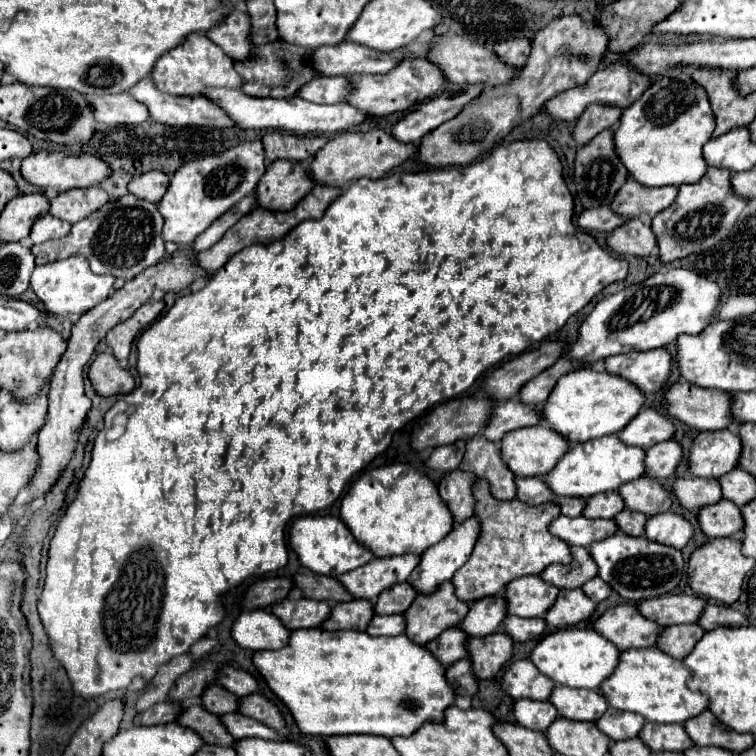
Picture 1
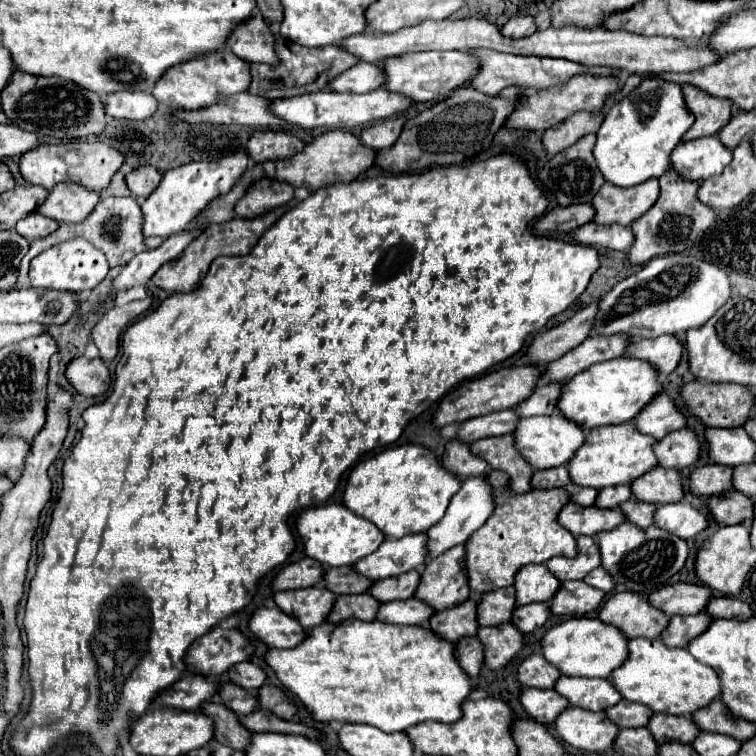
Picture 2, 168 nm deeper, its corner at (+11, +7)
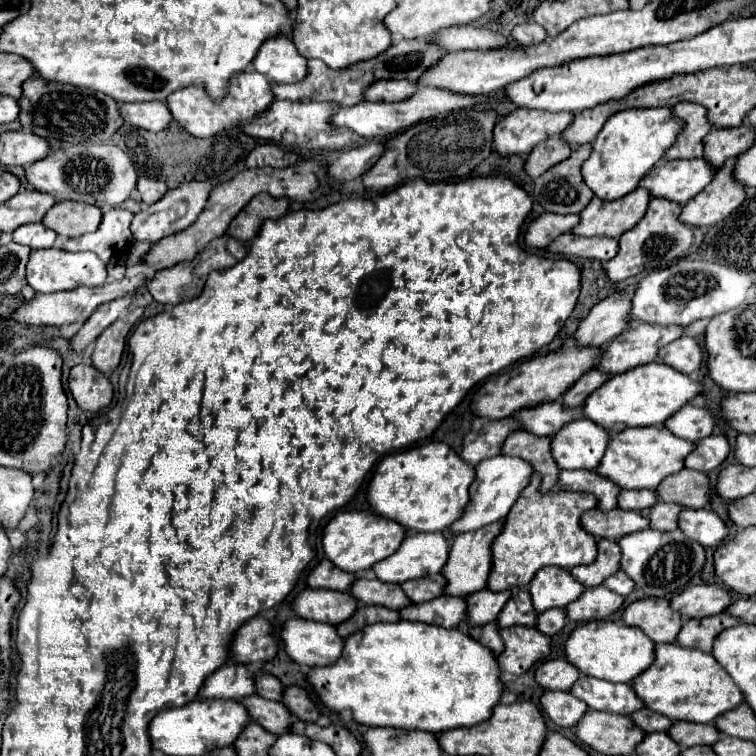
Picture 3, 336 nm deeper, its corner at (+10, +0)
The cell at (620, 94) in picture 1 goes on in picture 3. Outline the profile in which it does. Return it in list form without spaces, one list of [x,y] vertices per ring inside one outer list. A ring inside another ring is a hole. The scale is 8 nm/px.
[[[518,108],[502,118],[494,128],[494,148],[500,156],[528,154],[536,144],[550,136],[560,136],[570,124],[572,114]]]

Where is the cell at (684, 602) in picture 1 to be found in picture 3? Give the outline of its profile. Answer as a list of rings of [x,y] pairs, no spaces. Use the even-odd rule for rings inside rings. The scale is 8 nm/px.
[[[718,584],[690,586],[672,598],[672,608],[682,612],[684,618],[704,618],[724,612],[732,602],[732,594]]]

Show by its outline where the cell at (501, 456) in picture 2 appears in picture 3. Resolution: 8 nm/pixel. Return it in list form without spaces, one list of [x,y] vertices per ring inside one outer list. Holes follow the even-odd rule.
[[[518,430],[506,438],[502,454],[522,456],[524,460],[530,460],[534,470],[544,476],[540,492],[550,492],[556,486],[560,476],[560,468],[552,458],[550,444],[552,444],[552,438],[548,438],[548,448],[546,448],[546,436],[534,436],[530,432]]]

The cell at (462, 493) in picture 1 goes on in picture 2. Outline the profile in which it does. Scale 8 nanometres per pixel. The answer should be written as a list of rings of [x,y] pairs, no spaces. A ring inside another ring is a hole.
[[[455,439],[445,445],[445,453],[441,457],[441,463],[459,481],[465,481],[469,477],[479,477],[487,471],[487,463],[483,459],[471,455],[469,445],[459,443]]]

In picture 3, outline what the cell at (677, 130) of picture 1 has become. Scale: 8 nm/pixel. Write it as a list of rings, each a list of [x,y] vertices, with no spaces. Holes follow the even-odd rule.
[[[632,108],[610,116],[592,142],[590,158],[582,164],[582,178],[586,186],[600,200],[610,202],[626,196],[664,156],[666,148],[674,144],[680,130],[682,122],[670,116],[670,108]]]

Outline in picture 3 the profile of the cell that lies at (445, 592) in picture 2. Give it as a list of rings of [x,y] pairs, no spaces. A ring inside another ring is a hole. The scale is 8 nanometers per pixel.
[[[506,518],[492,522],[488,526],[482,526],[478,530],[472,530],[472,532],[462,532],[460,536],[454,538],[454,544],[452,544],[452,550],[450,550],[450,560],[448,560],[446,568],[442,570],[446,580],[450,580],[450,588],[446,588],[448,596],[468,596],[468,594],[478,592],[480,588],[486,586],[488,574],[490,574],[490,568],[492,568],[490,546],[492,546],[494,538],[502,532],[504,522],[506,522]]]

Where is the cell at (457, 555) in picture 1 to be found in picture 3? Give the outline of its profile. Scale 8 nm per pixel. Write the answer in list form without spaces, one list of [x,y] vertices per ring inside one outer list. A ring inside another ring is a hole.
[[[498,454],[498,456],[492,456],[490,460],[482,460],[476,466],[476,480],[470,486],[472,500],[466,506],[466,512],[450,526],[450,530],[454,534],[466,532],[466,530],[478,530],[486,524],[492,524],[492,522],[508,516],[508,512],[510,512],[512,504],[518,500],[520,492],[530,484],[532,472],[534,472],[532,464],[524,458],[518,458],[518,456]]]

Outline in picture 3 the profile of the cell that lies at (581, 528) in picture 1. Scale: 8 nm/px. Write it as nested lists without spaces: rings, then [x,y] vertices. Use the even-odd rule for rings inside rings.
[[[594,508],[582,516],[582,526],[586,528],[586,532],[590,532],[596,538],[618,540],[626,534],[648,528],[650,520],[646,516],[642,516],[640,512],[632,512],[632,510],[614,508],[610,512],[602,512],[602,510]]]

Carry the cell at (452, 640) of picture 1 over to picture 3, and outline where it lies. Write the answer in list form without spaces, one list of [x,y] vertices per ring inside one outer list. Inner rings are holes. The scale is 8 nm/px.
[[[482,588],[474,594],[468,596],[470,600],[470,616],[468,616],[468,626],[482,626],[488,624],[490,620],[494,620],[500,610],[504,608],[504,604],[510,598],[510,590],[504,592],[492,592],[488,588]]]

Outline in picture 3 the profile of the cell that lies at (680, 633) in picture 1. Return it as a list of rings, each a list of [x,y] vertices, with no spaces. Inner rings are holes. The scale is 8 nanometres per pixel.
[[[722,612],[720,616],[708,616],[702,620],[688,620],[682,626],[682,632],[678,634],[676,642],[684,648],[698,648],[702,652],[712,652],[712,644],[716,636],[732,626],[738,626],[742,620]]]

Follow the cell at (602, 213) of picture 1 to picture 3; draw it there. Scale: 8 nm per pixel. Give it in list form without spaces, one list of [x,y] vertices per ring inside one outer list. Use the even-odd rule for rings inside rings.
[[[544,212],[538,216],[538,220],[532,220],[528,224],[528,230],[524,234],[524,242],[530,248],[546,248],[550,240],[558,238],[564,232],[570,232],[578,224],[580,216],[554,216],[550,212]]]

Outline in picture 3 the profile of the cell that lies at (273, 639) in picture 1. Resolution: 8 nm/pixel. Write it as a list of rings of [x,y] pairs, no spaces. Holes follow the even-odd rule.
[[[290,620],[282,630],[286,652],[304,666],[328,666],[334,664],[344,650],[344,638],[338,636],[334,624]]]

